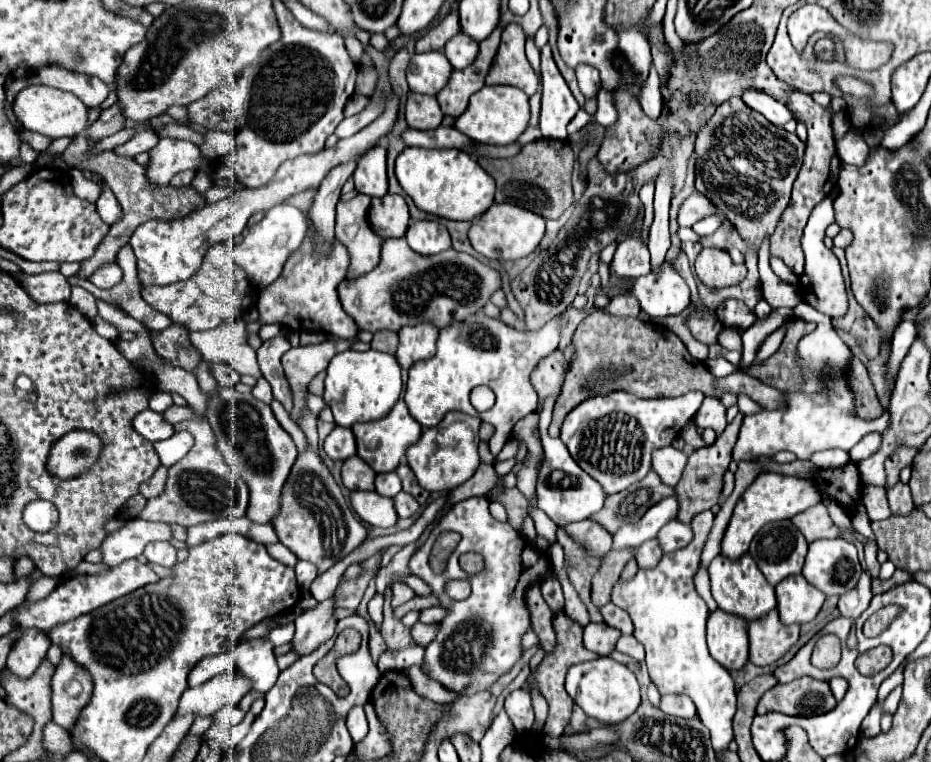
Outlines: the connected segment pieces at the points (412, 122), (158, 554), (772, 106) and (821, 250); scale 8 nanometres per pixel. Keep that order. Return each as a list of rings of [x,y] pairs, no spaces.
[[[410,93],[406,99],[406,123],[412,129],[434,129],[442,123],[442,109],[432,95]]]
[[[156,541],[146,545],[144,549],[144,557],[152,563],[164,565],[164,567],[172,567],[176,563],[176,549],[168,543],[168,541]]]
[[[748,87],[748,89],[742,93],[742,101],[744,101],[750,109],[762,113],[766,119],[770,119],[770,123],[774,123],[774,125],[778,125],[778,127],[782,127],[788,119],[792,119],[792,113],[788,111],[788,107],[784,107],[780,101],[776,101],[776,99],[770,97],[768,93],[758,91],[758,89],[754,89],[754,87]]]
[[[824,199],[822,203],[818,203],[808,219],[808,225],[804,227],[804,235],[802,235],[802,249],[806,255],[806,269],[804,269],[804,283],[810,283],[807,287],[807,294],[803,300],[810,303],[812,307],[816,307],[818,311],[830,315],[830,317],[842,317],[848,309],[848,297],[846,297],[846,289],[844,289],[844,279],[840,273],[840,263],[836,259],[836,255],[824,247],[822,239],[824,239],[824,231],[826,227],[834,221],[834,209],[832,209],[832,199]]]

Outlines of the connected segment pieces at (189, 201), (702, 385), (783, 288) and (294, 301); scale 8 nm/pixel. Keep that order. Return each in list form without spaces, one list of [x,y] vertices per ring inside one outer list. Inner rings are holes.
[[[78,135],[78,137],[74,137],[74,141],[66,147],[66,151],[62,153],[62,157],[64,157],[64,161],[66,161],[68,165],[78,165],[80,169],[88,169],[88,171],[100,173],[100,175],[106,179],[106,183],[110,185],[112,193],[116,195],[116,199],[118,199],[118,203],[120,203],[120,207],[122,207],[122,215],[120,215],[120,219],[118,219],[116,223],[110,225],[110,231],[104,235],[104,239],[102,239],[100,245],[96,247],[94,255],[92,255],[90,259],[86,259],[86,261],[80,263],[80,271],[74,275],[74,277],[80,277],[80,279],[92,275],[92,271],[94,271],[96,267],[100,267],[100,263],[112,263],[112,261],[116,259],[118,249],[128,243],[132,231],[134,231],[140,223],[144,223],[144,221],[148,221],[148,219],[184,217],[184,215],[188,215],[188,213],[192,213],[196,207],[202,207],[202,205],[204,205],[202,195],[196,193],[196,191],[192,191],[190,187],[180,187],[180,189],[170,187],[170,185],[168,185],[168,187],[152,187],[152,185],[148,183],[148,179],[144,179],[144,165],[138,165],[134,159],[120,157],[120,155],[116,155],[114,151],[102,151],[102,153],[98,153],[98,155],[86,157],[88,145],[90,145],[90,141],[88,141],[86,137]]]
[[[594,309],[576,327],[572,345],[574,345],[574,355],[570,361],[570,369],[566,373],[562,393],[554,405],[554,415],[548,429],[552,437],[560,437],[560,427],[564,417],[582,401],[618,389],[624,389],[644,399],[680,397],[694,389],[714,397],[720,397],[724,391],[732,391],[736,395],[742,391],[750,399],[754,399],[760,407],[776,409],[782,405],[782,393],[778,389],[764,385],[762,381],[750,377],[742,369],[734,371],[724,379],[712,377],[706,365],[702,361],[696,361],[688,353],[688,349],[684,347],[684,343],[678,339],[676,333],[656,323],[644,323],[640,319],[630,319],[630,317],[614,317],[608,315],[604,309]]]
[[[764,239],[760,251],[758,251],[758,271],[762,282],[763,298],[771,305],[773,309],[780,307],[796,307],[802,297],[800,291],[776,277],[776,273],[770,267],[770,255],[768,255],[768,239]]]
[[[308,189],[298,195],[288,197],[284,201],[288,205],[298,207],[304,213],[304,217],[308,221],[308,233],[306,233],[300,249],[294,251],[290,255],[290,259],[286,261],[276,283],[272,283],[264,291],[260,291],[258,305],[256,305],[260,311],[260,323],[280,323],[294,331],[324,331],[324,333],[330,333],[330,335],[336,335],[342,339],[354,339],[354,335],[358,333],[358,327],[356,327],[354,319],[348,317],[346,311],[342,309],[338,291],[336,291],[338,283],[348,273],[350,255],[348,255],[348,249],[338,239],[334,239],[328,255],[312,253],[316,227],[310,219],[310,209],[312,209],[314,197],[316,197],[316,189]]]

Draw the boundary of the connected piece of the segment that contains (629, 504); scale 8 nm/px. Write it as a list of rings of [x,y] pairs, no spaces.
[[[650,471],[640,483],[628,487],[628,491],[606,497],[604,507],[592,519],[612,533],[622,523],[636,523],[644,511],[670,495],[674,495],[674,489],[664,485],[660,477]]]

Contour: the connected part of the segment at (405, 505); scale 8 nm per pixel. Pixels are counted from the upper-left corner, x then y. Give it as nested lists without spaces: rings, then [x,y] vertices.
[[[400,491],[400,493],[394,497],[394,507],[396,507],[398,517],[412,517],[412,515],[418,513],[418,509],[420,509],[418,501],[416,501],[410,493],[406,493],[406,491]]]

